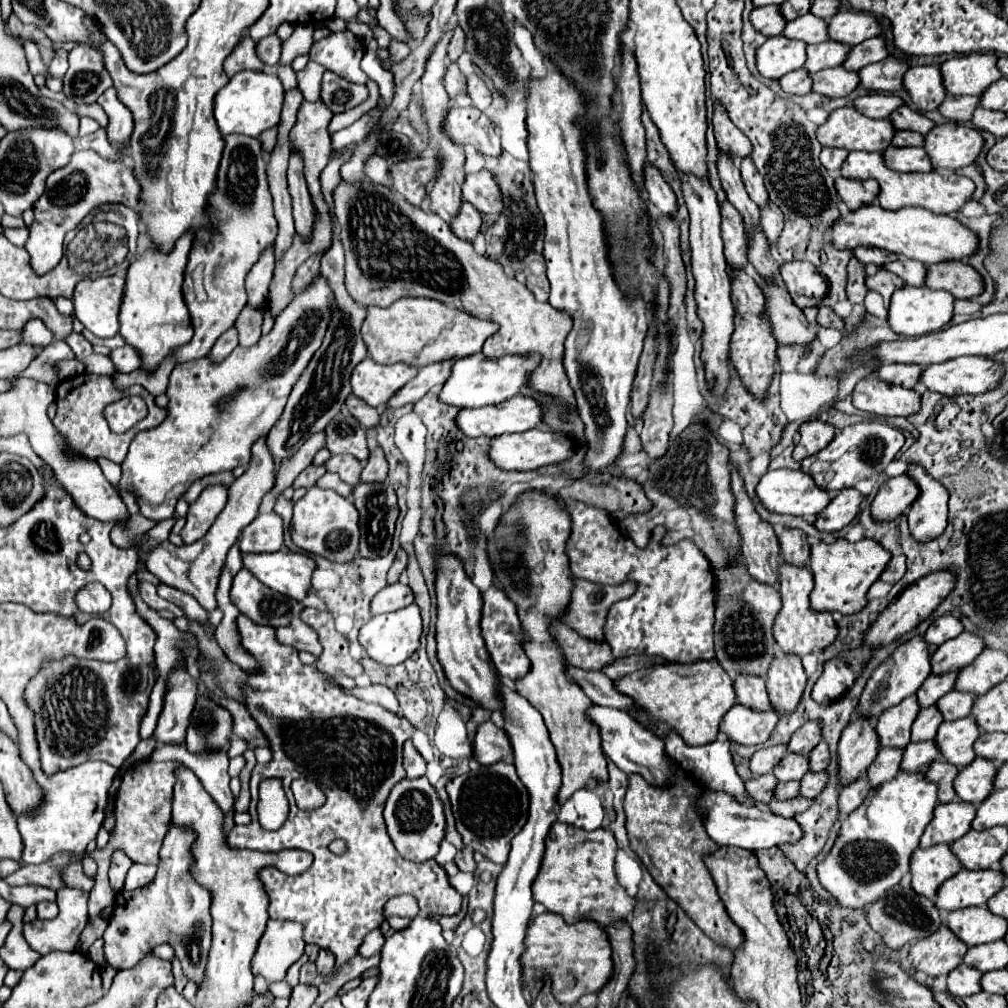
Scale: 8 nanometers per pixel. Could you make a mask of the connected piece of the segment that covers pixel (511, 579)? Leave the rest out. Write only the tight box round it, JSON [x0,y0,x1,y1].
[488,491,608,805]

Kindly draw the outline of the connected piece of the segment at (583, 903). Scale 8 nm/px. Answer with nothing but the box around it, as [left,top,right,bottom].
[532,821,636,927]

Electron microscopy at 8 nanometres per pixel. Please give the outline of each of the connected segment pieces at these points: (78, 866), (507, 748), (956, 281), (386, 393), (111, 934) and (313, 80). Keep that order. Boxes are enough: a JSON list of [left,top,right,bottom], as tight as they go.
[[64,863,94,891],[474,721,512,765],[926,263,984,299],[352,357,418,409],[104,823,212,983],[298,61,324,101]]

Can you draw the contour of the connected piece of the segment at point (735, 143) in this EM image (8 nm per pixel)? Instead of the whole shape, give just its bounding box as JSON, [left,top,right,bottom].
[712,103,752,161]

